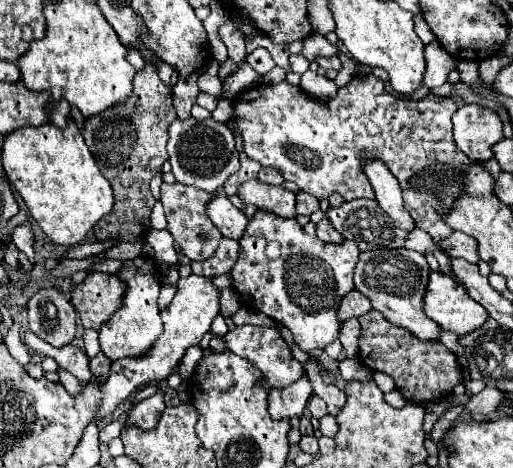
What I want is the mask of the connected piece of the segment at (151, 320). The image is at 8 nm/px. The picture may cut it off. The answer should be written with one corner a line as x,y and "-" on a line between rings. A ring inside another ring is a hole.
138,256
134,260
122,262
122,268
116,272
116,276
126,284
122,308
118,308
118,312
114,312
114,316
110,316
110,320
100,328
100,348
112,362
148,352
148,348
162,334
160,310
156,304
160,292
160,270
152,262
156,262
152,256

